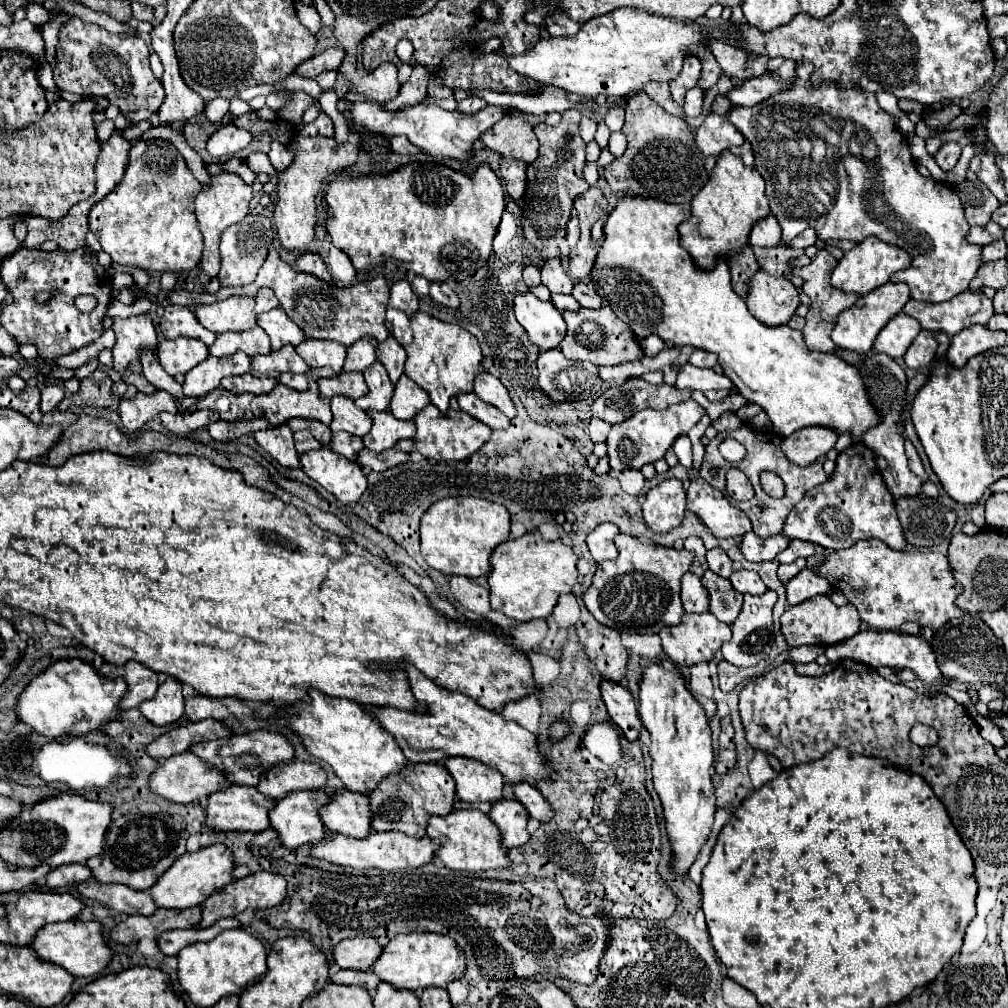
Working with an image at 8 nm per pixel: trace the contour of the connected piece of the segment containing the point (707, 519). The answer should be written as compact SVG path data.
M699 476L691 478L687 488L687 510L697 514L717 538L735 538L751 530L745 512L735 508L719 490L711 488Z

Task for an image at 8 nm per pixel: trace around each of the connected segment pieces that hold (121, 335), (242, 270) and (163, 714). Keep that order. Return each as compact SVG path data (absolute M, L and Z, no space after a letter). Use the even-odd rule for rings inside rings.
M139 314L125 320L113 318L113 330L117 334L113 368L123 376L127 384L135 384L139 392L145 392L145 394L157 392L157 388L147 382L143 372L133 372L129 368L131 362L141 358L141 350L157 348L157 332L149 314Z
M249 214L245 220L229 226L221 234L221 270L217 274L217 280L221 286L245 286L251 284L257 278L257 272L261 264L265 262L265 256L277 238L275 222L271 216L263 214Z
M173 678L163 682L151 700L139 706L141 714L155 726L169 726L183 716L181 684Z

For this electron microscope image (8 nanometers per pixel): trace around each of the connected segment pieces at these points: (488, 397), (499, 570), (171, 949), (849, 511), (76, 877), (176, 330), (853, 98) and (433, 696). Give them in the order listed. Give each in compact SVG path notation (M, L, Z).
M481 370L479 376L475 376L475 390L473 392L483 402L499 408L507 418L515 416L515 406L507 394L507 388L495 376L491 376L487 370Z
M531 530L521 538L507 540L505 544L497 546L491 556L491 568L491 608L503 612L515 622L529 622L535 618L551 616L559 596L569 594L579 578L577 554L561 540L543 540L539 530Z
M221 918L213 926L203 928L203 930L201 928L193 928L193 930L169 930L169 932L163 932L157 938L157 944L159 944L159 950L163 954L177 954L181 948L185 948L189 944L195 944L195 942L213 940L219 932L229 930L229 928L239 928L237 918Z
M851 444L835 460L835 470L827 482L805 492L801 504L789 512L783 534L821 544L829 550L851 548L857 540L877 538L895 550L905 548L903 530L895 512L895 500L887 490L881 472L875 464L875 454L863 444Z
M65 864L65 866L53 868L47 874L47 886L51 890L55 890L55 888L77 884L77 882L83 882L83 880L89 880L89 878L91 878L91 872L85 864Z
M171 304L165 308L165 314L159 320L159 330L169 340L177 336L187 336L187 338L201 340L207 346L215 342L215 334L209 332L207 328L201 328L201 324L197 324L197 318L189 308L177 306L177 304Z
M807 64L797 66L797 80L795 80L795 88L793 90L781 92L777 96L771 96L769 100L765 100L763 104L753 106L753 108L741 108L741 106L737 106L737 108L733 108L729 112L729 120L743 132L743 136L753 146L757 170L761 172L761 176L767 182L767 190L765 192L767 192L767 198L769 198L771 214L779 220L781 230L783 230L781 238L785 242L791 242L799 232L803 232L809 226L817 230L817 234L819 234L821 240L853 240L853 242L863 242L867 236L877 236L877 238L881 238L881 240L885 240L889 244L901 246L913 258L911 268L901 270L901 272L897 272L897 274L891 276L891 282L905 282L909 286L911 298L915 298L919 302L943 302L943 300L951 300L957 294L965 292L969 288L969 282L975 276L977 268L981 266L981 250L983 248L977 246L977 244L969 244L967 242L967 234L969 234L971 226L965 220L965 210L963 210L963 204L961 204L957 192L951 186L947 186L945 182L937 182L933 178L923 178L917 172L917 166L915 166L913 156L909 152L907 138L899 132L895 120L887 112L881 110L881 106L877 104L875 94L857 92L857 88L831 88L831 84L823 84L821 88L813 88L811 82L809 82L811 72L813 72L813 68L809 68Z
M401 662L401 670L407 674L415 700L427 704L427 712L401 710L393 706L371 708L367 704L361 704L361 708L369 712L381 724L381 728L395 738L409 762L441 762L451 756L473 758L487 764L489 768L499 770L507 784L515 784L521 780L533 782L551 776L551 770L545 766L543 756L537 750L535 734L531 734L517 722L501 718L501 714L497 712L481 708L465 694L451 692L433 684L433 680L421 676L421 672L417 672L417 668L413 668L413 664L409 662Z

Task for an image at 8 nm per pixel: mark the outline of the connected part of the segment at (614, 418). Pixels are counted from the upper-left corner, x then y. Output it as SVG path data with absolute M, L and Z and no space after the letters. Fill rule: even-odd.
M629 378L621 384L615 384L615 386L609 386L605 392L601 392L599 398L595 398L593 406L591 406L591 412L593 416L609 422L609 424L619 424L623 420L627 420L629 416L645 410L645 408L651 408L651 410L665 410L667 406L671 404L679 404L679 402L685 402L685 400L691 400L691 394L693 390L677 390L675 386L669 386L669 384L649 384L645 382L643 378Z

